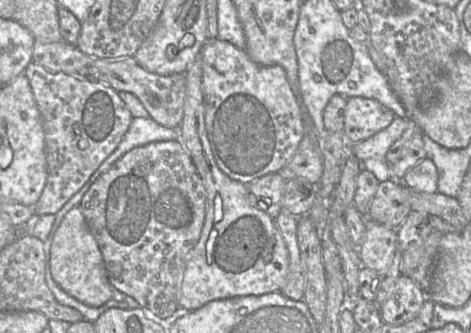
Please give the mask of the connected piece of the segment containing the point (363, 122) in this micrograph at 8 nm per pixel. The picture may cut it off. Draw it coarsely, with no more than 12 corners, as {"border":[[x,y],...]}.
{"border":[[347,99],[344,135],[356,144],[395,114],[375,99]]}

